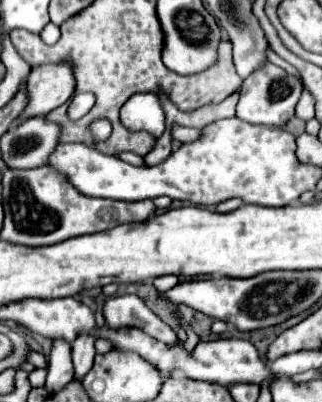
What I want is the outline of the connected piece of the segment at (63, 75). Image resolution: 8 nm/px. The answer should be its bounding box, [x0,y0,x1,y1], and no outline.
[17,61,75,121]

